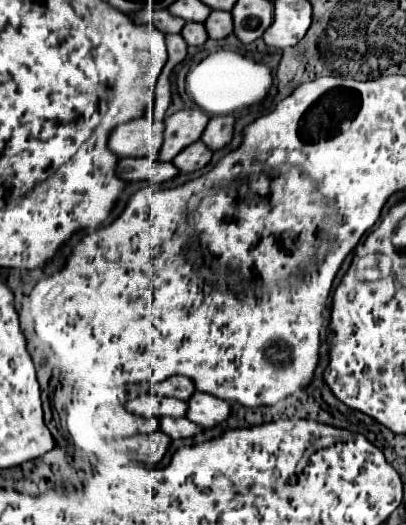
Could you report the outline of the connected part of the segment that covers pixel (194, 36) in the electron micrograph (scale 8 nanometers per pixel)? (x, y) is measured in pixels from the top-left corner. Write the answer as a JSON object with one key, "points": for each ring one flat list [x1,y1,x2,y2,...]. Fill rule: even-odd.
{"points":[[187,22,181,30,181,36,185,38,187,44,191,46,201,46,205,40,207,40,207,32,205,32,205,26,203,24,197,24,197,22]]}

